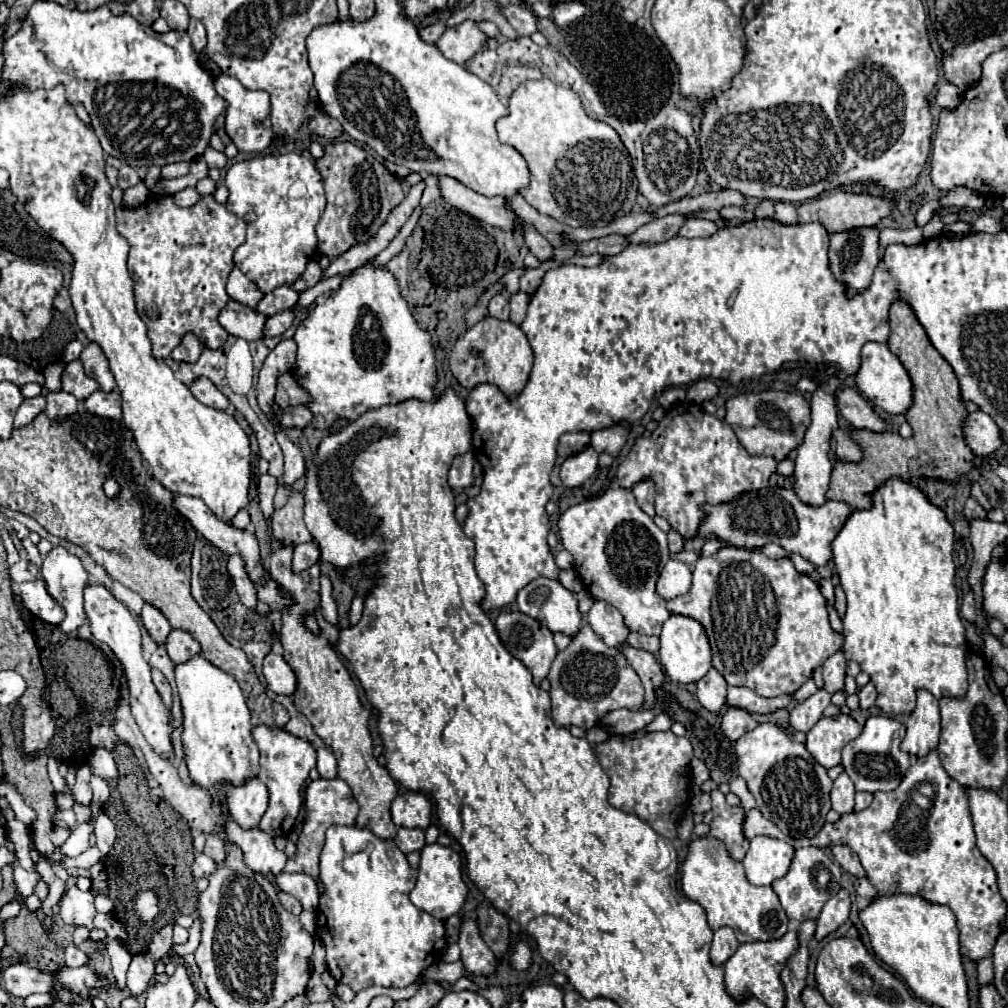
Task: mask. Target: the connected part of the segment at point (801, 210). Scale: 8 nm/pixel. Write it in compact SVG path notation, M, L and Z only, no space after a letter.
M832 191L824 197L806 201L798 207L798 223L812 223L818 221L824 225L828 233L840 233L840 231L850 231L858 227L874 227L882 217L890 215L894 203L880 199L880 197L870 197L864 193L846 193L846 191Z

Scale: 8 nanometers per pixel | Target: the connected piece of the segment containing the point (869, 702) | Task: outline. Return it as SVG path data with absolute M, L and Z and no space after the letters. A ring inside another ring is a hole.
M870 681L868 685L864 685L860 691L858 691L858 695L860 695L860 707L862 709L870 709L870 707L874 707L874 701L876 701L876 687L874 687L874 683Z

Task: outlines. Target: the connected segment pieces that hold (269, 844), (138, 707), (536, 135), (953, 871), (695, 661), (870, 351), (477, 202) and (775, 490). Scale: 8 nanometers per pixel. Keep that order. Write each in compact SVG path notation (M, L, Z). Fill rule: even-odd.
M220 803L218 819L220 819L218 829L216 829L218 837L224 841L230 841L242 849L246 867L250 867L252 871L262 873L262 875L266 875L266 873L278 875L284 869L288 857L284 855L284 851L278 851L274 847L274 841L268 833L264 833L258 827L252 827L252 829L240 827L230 817L226 803Z
M88 583L84 587L84 609L92 627L92 635L106 643L114 655L118 657L118 661L124 665L124 673L128 677L128 687L130 687L130 705L132 705L132 715L140 727L140 731L144 733L146 741L152 745L152 749L162 757L162 759L170 759L172 757L172 713L170 709L164 705L164 701L160 699L152 677L150 677L150 665L144 661L142 657L142 643L140 643L140 627L138 621L134 619L134 615L104 587L104 585L96 585L96 583Z
M550 79L526 81L510 97L510 113L496 123L502 143L516 147L532 171L532 183L522 191L522 197L542 215L550 215L570 227L606 227L610 221L628 215L636 203L636 177L630 165L630 155L618 133L604 121L588 117L578 93L560 87Z
M932 749L924 757L912 755L910 769L894 791L874 793L874 801L868 809L852 811L844 815L838 823L826 823L822 831L812 839L794 841L790 837L784 837L784 833L774 823L768 823L768 819L764 819L758 809L750 809L744 813L742 831L746 839L752 839L756 835L772 835L792 843L792 847L830 847L832 843L848 845L854 853L858 853L868 881L880 895L892 895L892 891L912 891L912 895L924 895L934 903L948 905L956 915L956 925L960 931L960 953L970 957L972 961L992 957L992 947L1002 933L1000 923L1006 919L1006 901L998 893L994 867L976 847L968 797L964 795L962 785L954 781L942 767L936 749Z
M670 615L670 619L662 625L662 635L660 635L660 663L666 671L666 675L676 681L676 683L696 683L698 679L702 679L710 665L710 643L706 637L704 627L692 619L692 617L684 617L684 615Z
M870 341L862 347L862 363L856 373L856 385L868 401L884 409L886 413L898 415L908 411L908 407L912 405L912 381L908 379L908 373L900 363L900 359L884 343Z
M438 177L440 183L440 193L442 197L456 209L480 219L482 223L494 225L494 227L508 227L514 229L516 225L516 215L504 207L504 199L496 197L484 197L468 187L464 187L460 181L452 177Z
M762 487L758 491L748 491L732 499L732 503L720 505L700 505L704 517L698 527L698 535L702 539L720 539L732 547L756 551L768 543L776 543L790 553L800 553L804 559L814 563L816 567L826 565L832 559L832 539L844 527L844 519L852 513L846 503L826 501L824 505L812 507L802 503L794 489L786 487Z

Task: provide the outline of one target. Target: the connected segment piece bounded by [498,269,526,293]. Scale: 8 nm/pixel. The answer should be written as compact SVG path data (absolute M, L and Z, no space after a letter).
M514 269L514 271L508 271L504 277L500 277L498 281L504 285L504 289L508 293L516 293L520 289L520 277L526 273L526 269Z

